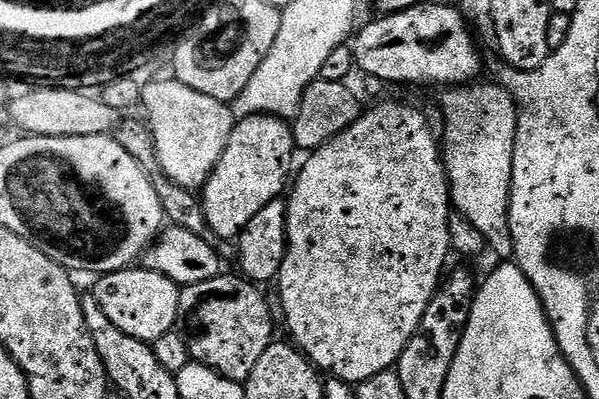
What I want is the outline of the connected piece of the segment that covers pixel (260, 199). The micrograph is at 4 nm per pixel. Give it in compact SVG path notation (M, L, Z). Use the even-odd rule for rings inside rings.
M264 115L240 118L234 124L231 139L203 190L203 208L208 228L221 237L236 238L247 227L247 223L251 223L251 219L255 219L255 215L267 207L267 203L278 200L286 192L291 181L289 168L293 165L293 153L293 131L288 120Z

